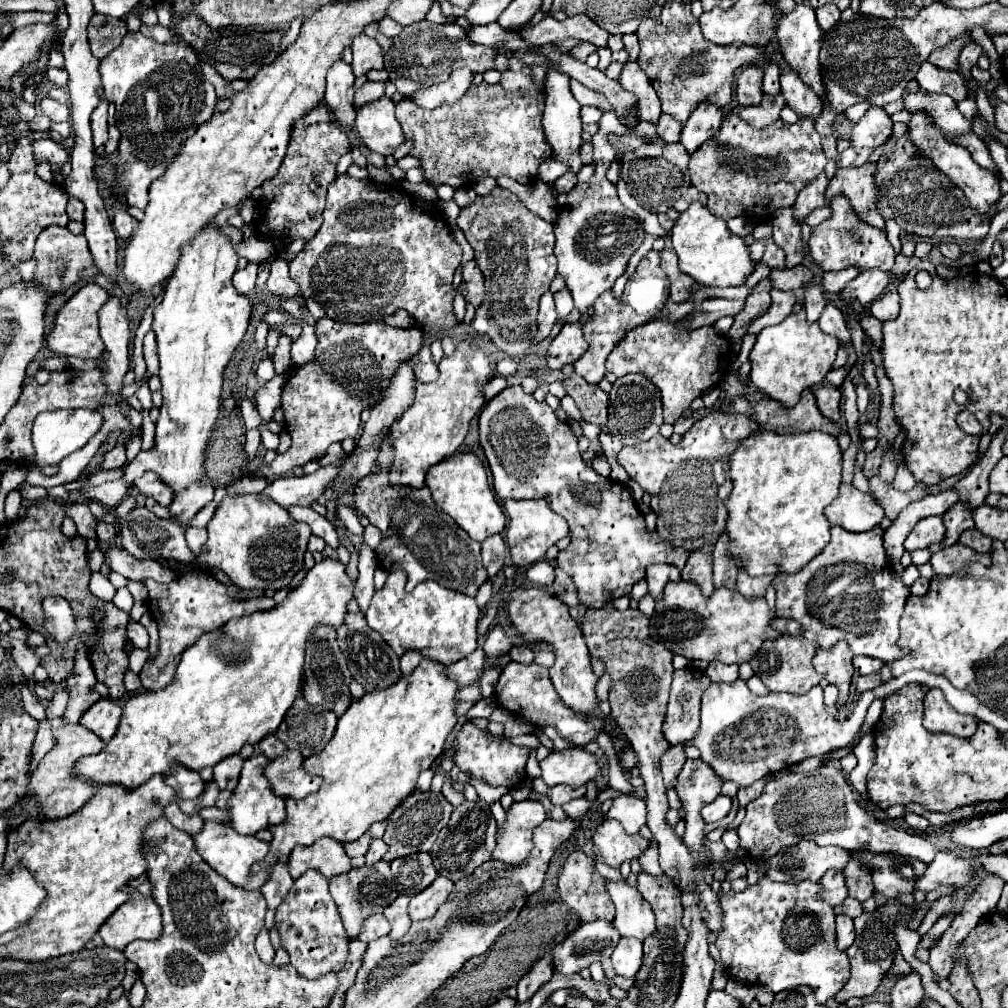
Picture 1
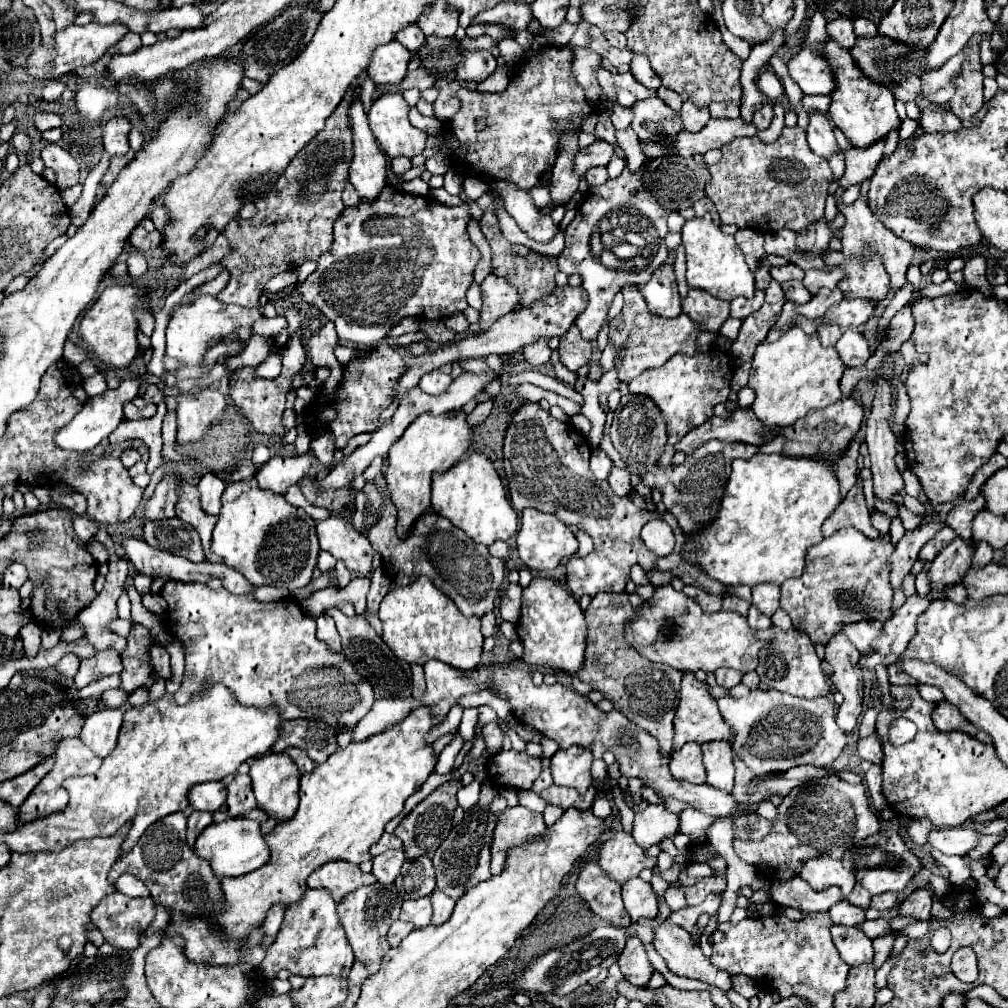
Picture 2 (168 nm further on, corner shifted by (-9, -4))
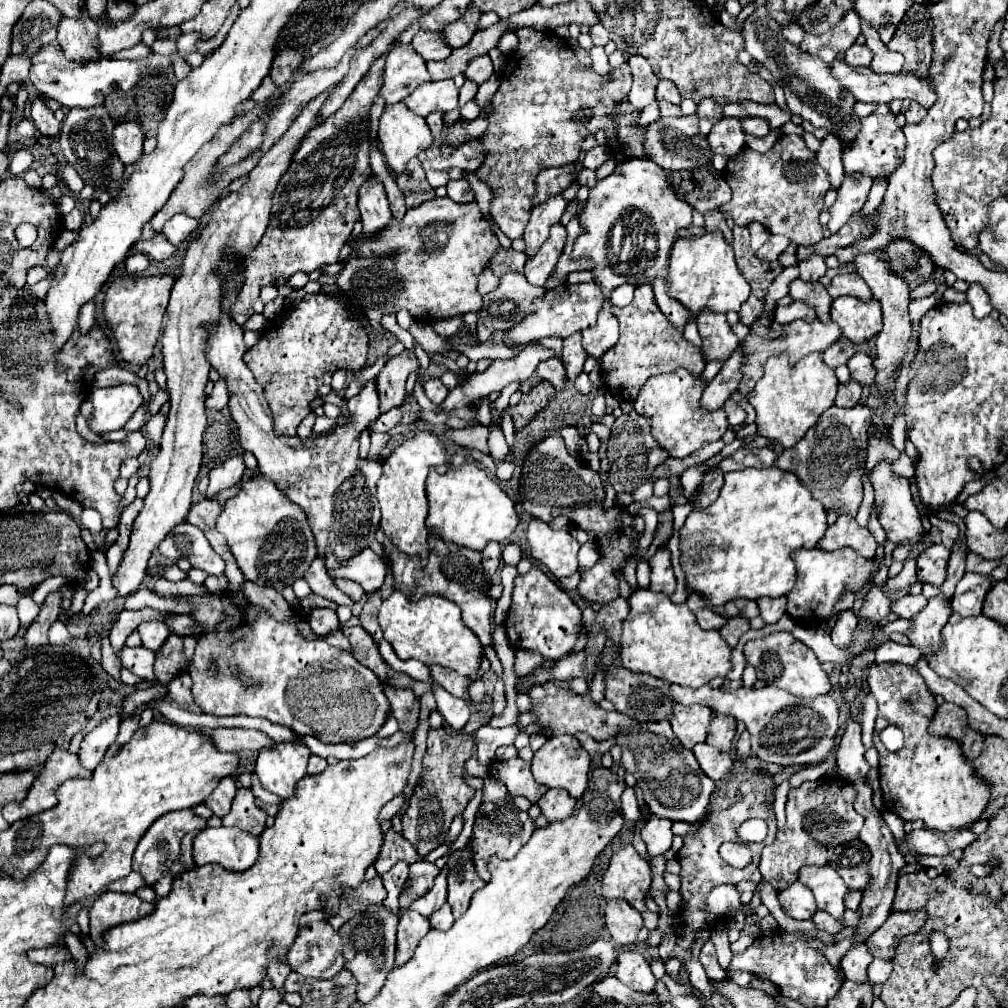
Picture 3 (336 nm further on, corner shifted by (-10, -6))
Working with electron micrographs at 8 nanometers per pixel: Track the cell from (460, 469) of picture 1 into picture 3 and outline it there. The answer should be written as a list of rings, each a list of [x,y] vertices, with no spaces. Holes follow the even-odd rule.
[[[469,462],[459,468],[451,468],[445,474],[431,472],[427,478],[427,498],[427,526],[435,528],[447,542],[455,542],[473,550],[483,550],[483,546],[487,546],[491,540],[505,542],[519,524],[519,516],[511,498],[493,478],[487,476],[485,470]]]

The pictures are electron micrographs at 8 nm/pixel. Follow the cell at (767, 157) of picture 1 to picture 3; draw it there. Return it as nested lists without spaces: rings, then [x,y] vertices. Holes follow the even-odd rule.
[[[783,134],[767,154],[757,154],[747,146],[741,148],[727,160],[725,180],[733,196],[721,206],[721,212],[729,212],[737,226],[759,222],[771,234],[787,236],[799,246],[811,246],[823,238],[819,212],[831,184],[827,172],[815,162],[815,154],[805,146],[801,136]]]

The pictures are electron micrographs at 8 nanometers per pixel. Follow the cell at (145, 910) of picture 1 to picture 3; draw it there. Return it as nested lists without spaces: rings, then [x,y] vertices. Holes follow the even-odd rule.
[[[103,892],[95,900],[93,908],[89,910],[89,928],[91,928],[89,936],[95,942],[95,946],[103,948],[105,946],[103,934],[109,928],[113,928],[121,922],[143,918],[143,916],[151,914],[153,910],[155,910],[153,902],[143,902],[135,894]]]

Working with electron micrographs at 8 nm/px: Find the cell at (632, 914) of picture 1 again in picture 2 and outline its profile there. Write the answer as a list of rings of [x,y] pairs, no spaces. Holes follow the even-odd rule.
[[[662,922],[660,926],[656,926],[654,948],[674,974],[708,982],[712,986],[718,986],[722,992],[732,990],[730,974],[714,968],[684,928]]]

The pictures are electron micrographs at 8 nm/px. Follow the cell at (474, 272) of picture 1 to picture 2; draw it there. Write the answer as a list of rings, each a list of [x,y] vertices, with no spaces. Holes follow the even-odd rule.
[[[490,274],[482,286],[482,310],[480,310],[480,328],[486,330],[490,328],[490,324],[494,320],[498,320],[498,316],[504,316],[508,312],[512,312],[514,308],[518,308],[520,304],[520,294],[516,290],[516,286],[508,284],[506,280],[502,280],[500,276]]]

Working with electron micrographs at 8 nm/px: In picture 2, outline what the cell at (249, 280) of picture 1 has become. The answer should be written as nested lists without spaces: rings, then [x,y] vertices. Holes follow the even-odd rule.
[[[352,96],[344,98],[326,128],[314,136],[314,140],[296,154],[296,158],[284,170],[284,176],[276,180],[274,190],[268,196],[254,198],[258,214],[250,220],[232,220],[222,234],[228,238],[232,252],[222,258],[222,266],[230,272],[228,286],[218,294],[224,304],[240,304],[256,308],[264,292],[264,284],[286,270],[296,270],[306,260],[318,260],[322,252],[332,246],[332,226],[344,212],[342,190],[348,182],[348,168],[354,156],[352,126],[348,118]]]

